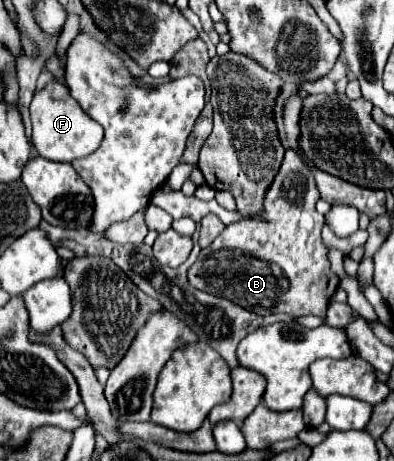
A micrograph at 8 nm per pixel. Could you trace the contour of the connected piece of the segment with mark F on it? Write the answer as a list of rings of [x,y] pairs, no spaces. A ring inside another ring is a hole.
[[[51,80],[43,90],[35,92],[31,102],[31,122],[33,122],[33,146],[39,152],[39,156],[47,160],[71,162],[75,158],[89,156],[99,148],[103,140],[103,128],[81,110],[75,98],[71,98],[69,88],[59,80]]]

